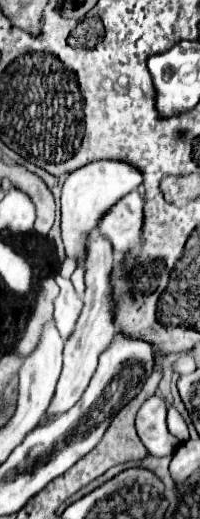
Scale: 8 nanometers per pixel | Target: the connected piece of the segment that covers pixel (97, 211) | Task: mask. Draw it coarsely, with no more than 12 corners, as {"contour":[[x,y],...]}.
{"contour":[[121,161],[67,175],[61,237],[83,265],[99,219],[141,185]]}

